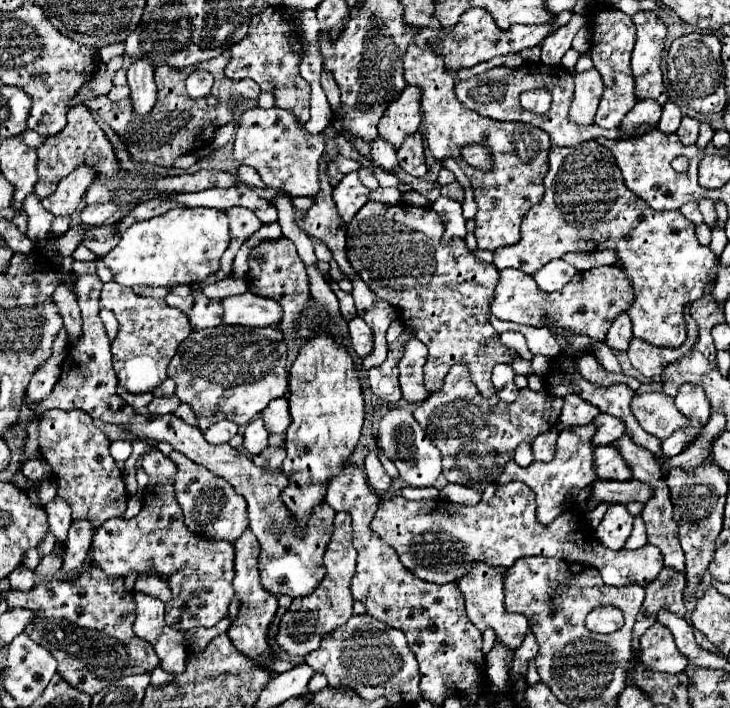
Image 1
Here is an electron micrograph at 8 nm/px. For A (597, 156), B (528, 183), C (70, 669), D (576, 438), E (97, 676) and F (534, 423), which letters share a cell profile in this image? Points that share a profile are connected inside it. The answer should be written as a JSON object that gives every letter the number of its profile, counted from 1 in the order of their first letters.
{"A":1,"B":2,"C":3,"D":4,"E":3,"F":5}

